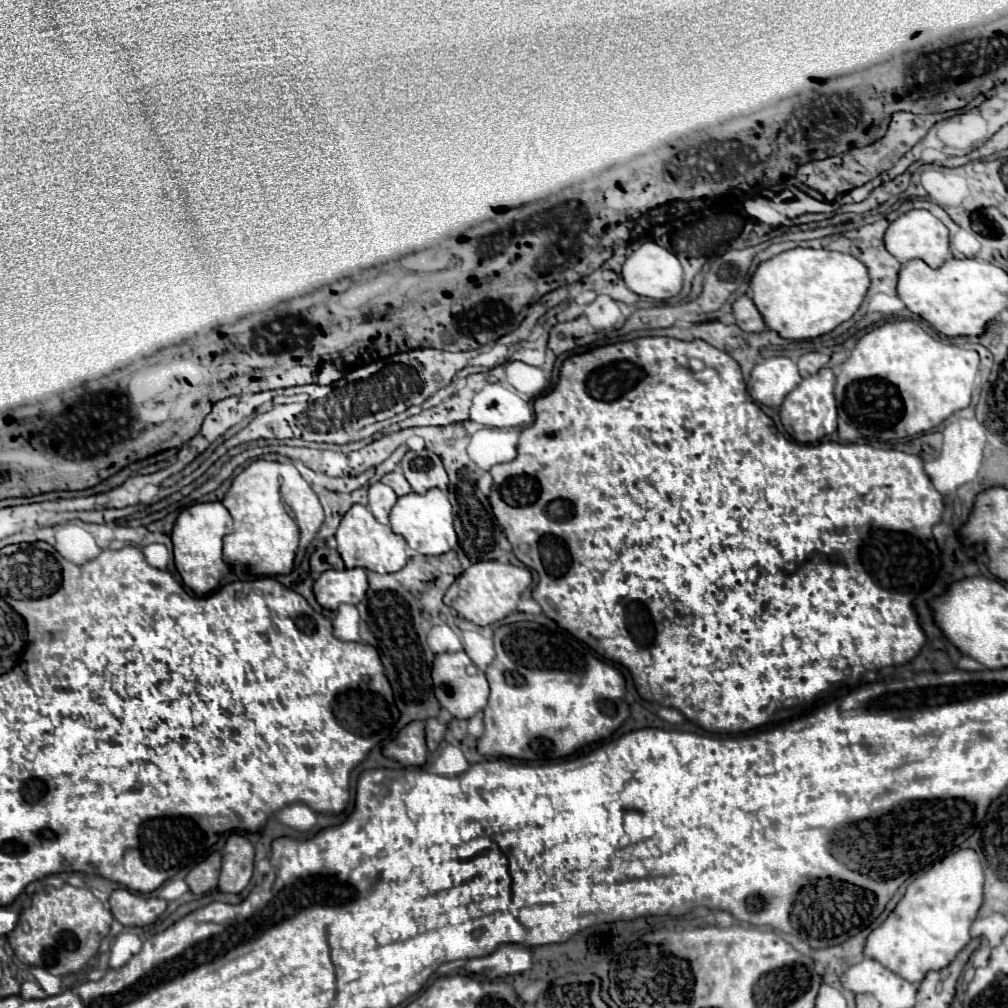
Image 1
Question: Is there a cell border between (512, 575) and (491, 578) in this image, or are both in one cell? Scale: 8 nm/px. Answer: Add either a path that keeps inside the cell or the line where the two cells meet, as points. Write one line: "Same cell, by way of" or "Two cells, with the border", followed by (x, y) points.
Same cell, by way of (502, 580)

